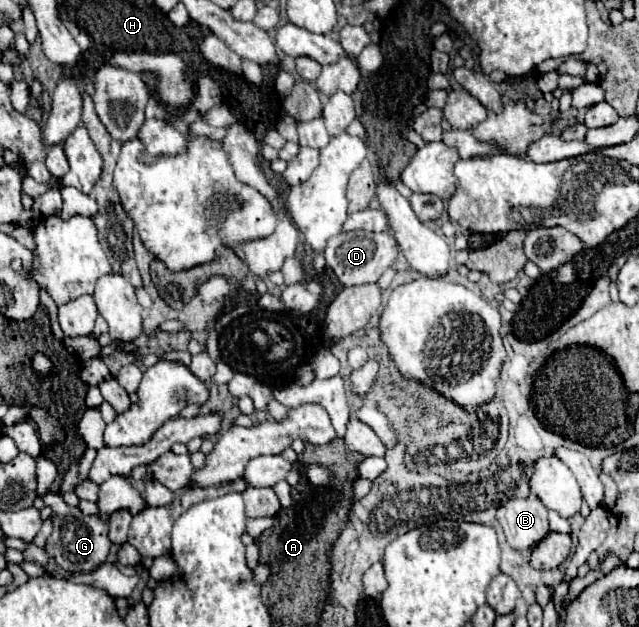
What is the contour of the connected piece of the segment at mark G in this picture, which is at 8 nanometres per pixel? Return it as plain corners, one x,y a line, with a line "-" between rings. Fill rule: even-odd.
47,493
43,501
47,507
51,507
51,519
53,519
53,533
49,535
45,545
49,557
53,557
59,567
71,573
89,573
99,565
103,565
111,549
111,541
107,537
109,525
101,521
99,515
83,515
79,507
65,505
61,495

